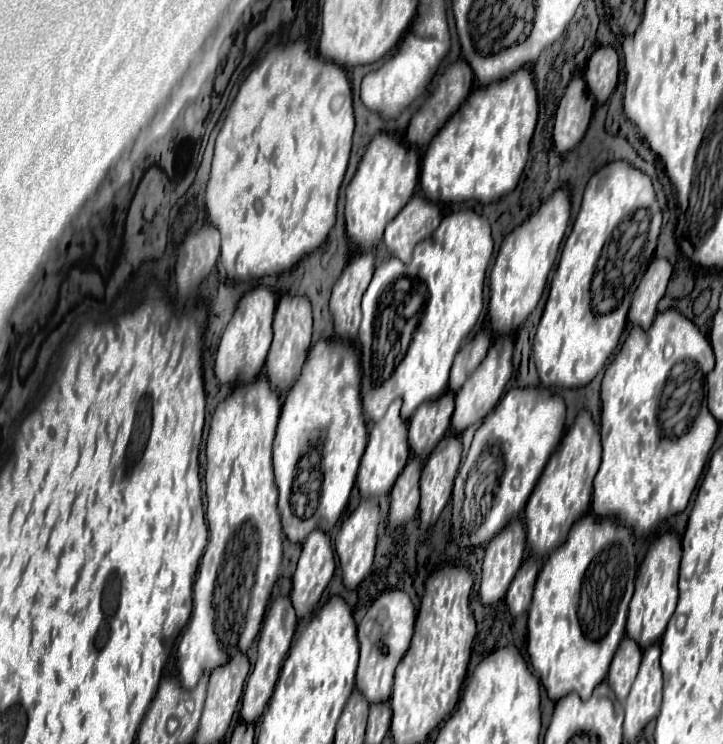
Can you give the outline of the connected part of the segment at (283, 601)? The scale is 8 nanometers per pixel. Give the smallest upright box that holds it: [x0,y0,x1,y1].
[241,595,297,723]

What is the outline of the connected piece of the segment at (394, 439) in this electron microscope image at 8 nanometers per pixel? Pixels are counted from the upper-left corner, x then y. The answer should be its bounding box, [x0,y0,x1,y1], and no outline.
[357,397,409,497]

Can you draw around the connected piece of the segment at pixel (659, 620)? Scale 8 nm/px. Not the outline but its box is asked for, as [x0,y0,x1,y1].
[627,531,681,649]

